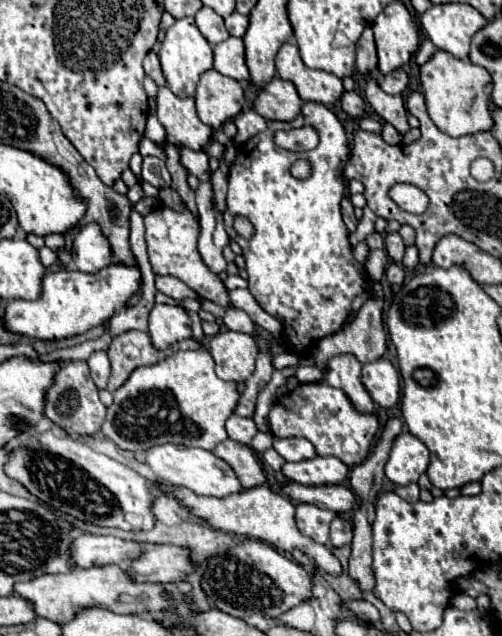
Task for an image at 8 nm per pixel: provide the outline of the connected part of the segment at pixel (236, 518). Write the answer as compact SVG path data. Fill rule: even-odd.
M157 481L157 487L165 497L173 499L177 505L191 511L195 517L205 519L215 529L221 529L221 531L227 531L227 533L233 533L233 535L239 535L239 537L259 539L263 543L273 545L279 551L285 551L285 553L291 553L293 549L301 549L317 567L325 569L331 575L341 573L341 563L331 555L331 549L315 543L311 537L303 535L297 529L297 525L295 525L295 505L289 499L281 497L279 493L271 491L267 485L247 489L247 491L241 491L237 495L225 497L225 499L201 497L187 487L173 487L173 485L167 485L163 481Z

